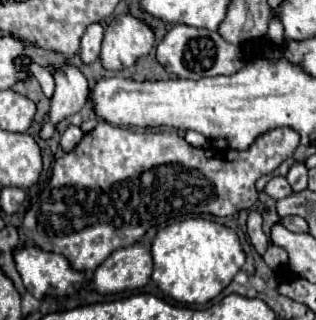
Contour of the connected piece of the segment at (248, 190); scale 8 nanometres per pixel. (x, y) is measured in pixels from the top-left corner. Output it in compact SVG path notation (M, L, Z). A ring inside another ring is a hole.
M100 120L92 132L84 134L72 152L66 152L54 162L50 184L42 190L38 202L22 220L22 234L42 250L70 258L70 266L74 266L74 270L90 274L112 254L112 250L138 242L138 238L142 238L152 226L192 218L202 212L224 218L242 208L250 208L258 198L254 182L278 168L282 160L290 158L298 144L300 136L294 130L276 128L262 134L248 150L232 150L232 162L228 162L226 158L214 158L222 152L188 146L174 130L132 132Z

